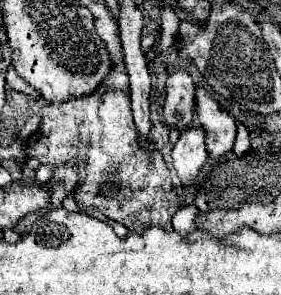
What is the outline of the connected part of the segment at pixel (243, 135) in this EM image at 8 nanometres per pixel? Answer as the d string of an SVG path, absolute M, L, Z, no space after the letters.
M239 125L233 153L235 153L237 157L243 157L245 153L249 153L249 149L251 149L251 137L249 137L249 131L247 131L243 125Z

